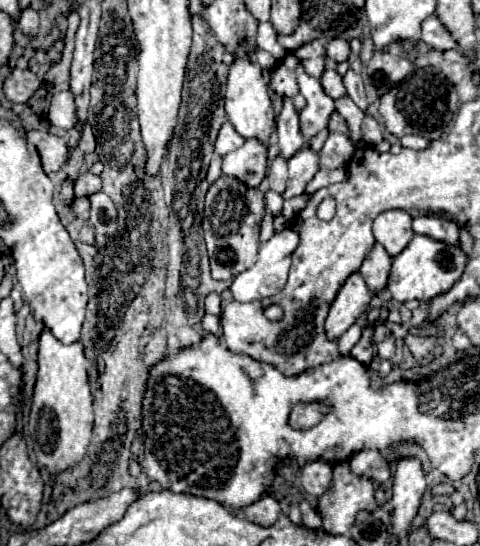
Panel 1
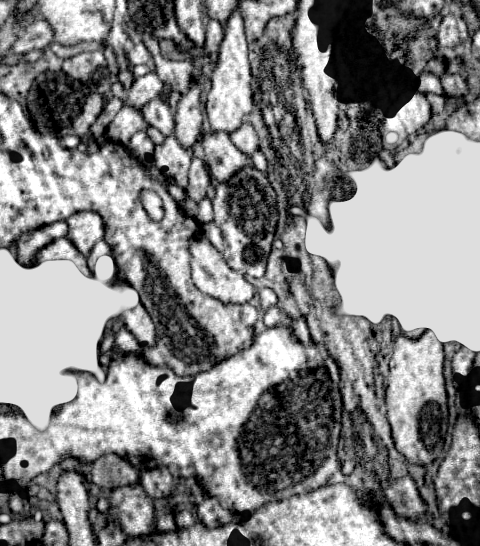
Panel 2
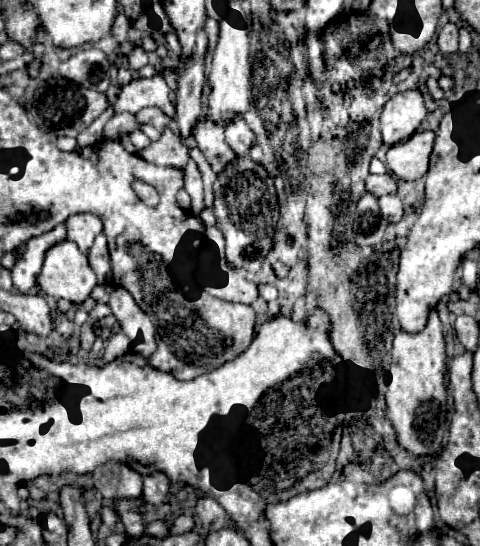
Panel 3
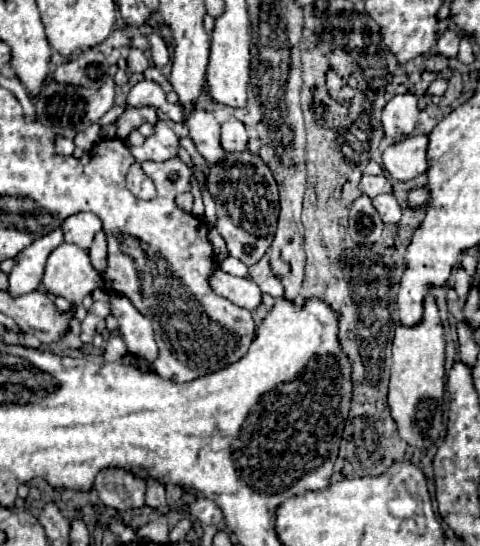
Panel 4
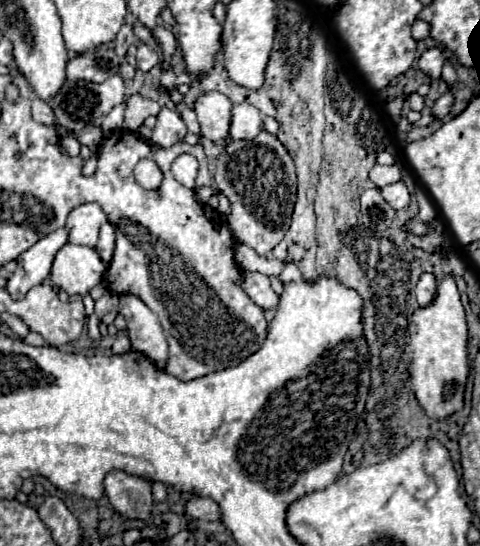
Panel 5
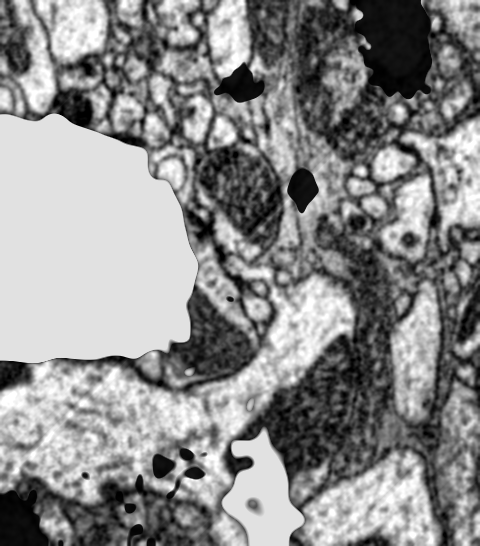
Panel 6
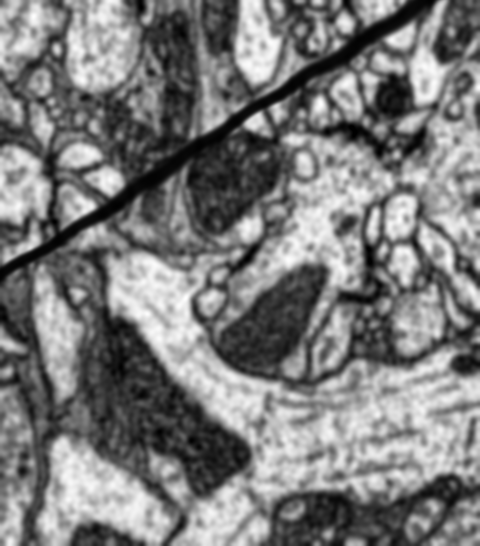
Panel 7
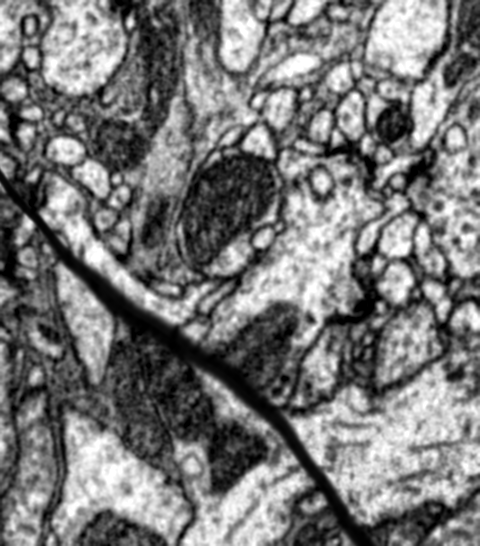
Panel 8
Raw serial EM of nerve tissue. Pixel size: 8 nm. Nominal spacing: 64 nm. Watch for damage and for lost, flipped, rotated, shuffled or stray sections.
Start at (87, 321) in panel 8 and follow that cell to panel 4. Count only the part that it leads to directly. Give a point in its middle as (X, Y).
(416, 395)

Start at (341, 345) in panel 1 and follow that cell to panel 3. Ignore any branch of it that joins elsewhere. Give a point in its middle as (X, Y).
(120, 344)

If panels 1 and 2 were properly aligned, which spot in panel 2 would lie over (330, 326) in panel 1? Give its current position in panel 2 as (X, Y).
(149, 326)

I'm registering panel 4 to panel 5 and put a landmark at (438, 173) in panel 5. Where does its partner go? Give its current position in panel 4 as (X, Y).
(452, 164)

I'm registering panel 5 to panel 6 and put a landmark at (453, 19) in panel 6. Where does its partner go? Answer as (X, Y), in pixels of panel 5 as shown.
(436, 30)

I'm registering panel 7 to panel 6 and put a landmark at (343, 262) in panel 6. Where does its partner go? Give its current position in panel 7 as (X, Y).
(126, 248)

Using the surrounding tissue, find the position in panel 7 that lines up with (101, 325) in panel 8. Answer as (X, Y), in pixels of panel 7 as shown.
(72, 334)

